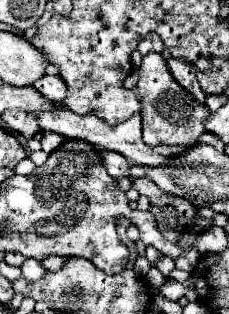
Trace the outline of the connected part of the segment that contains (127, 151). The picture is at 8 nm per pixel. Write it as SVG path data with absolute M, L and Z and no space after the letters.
M54 104L54 110L42 110L42 114L36 116L38 124L42 126L42 130L50 130L50 132L58 132L64 138L82 138L86 142L94 142L96 146L104 148L104 150L114 150L118 154L122 154L124 158L128 158L134 164L142 164L142 166L160 166L168 156L180 154L182 150L186 150L188 146L146 146L146 142L142 140L142 122L140 122L140 114L134 114L132 118L128 118L126 122L118 124L118 126L110 126L106 122L102 122L102 118L98 118L94 112L90 114L74 114L66 104Z

